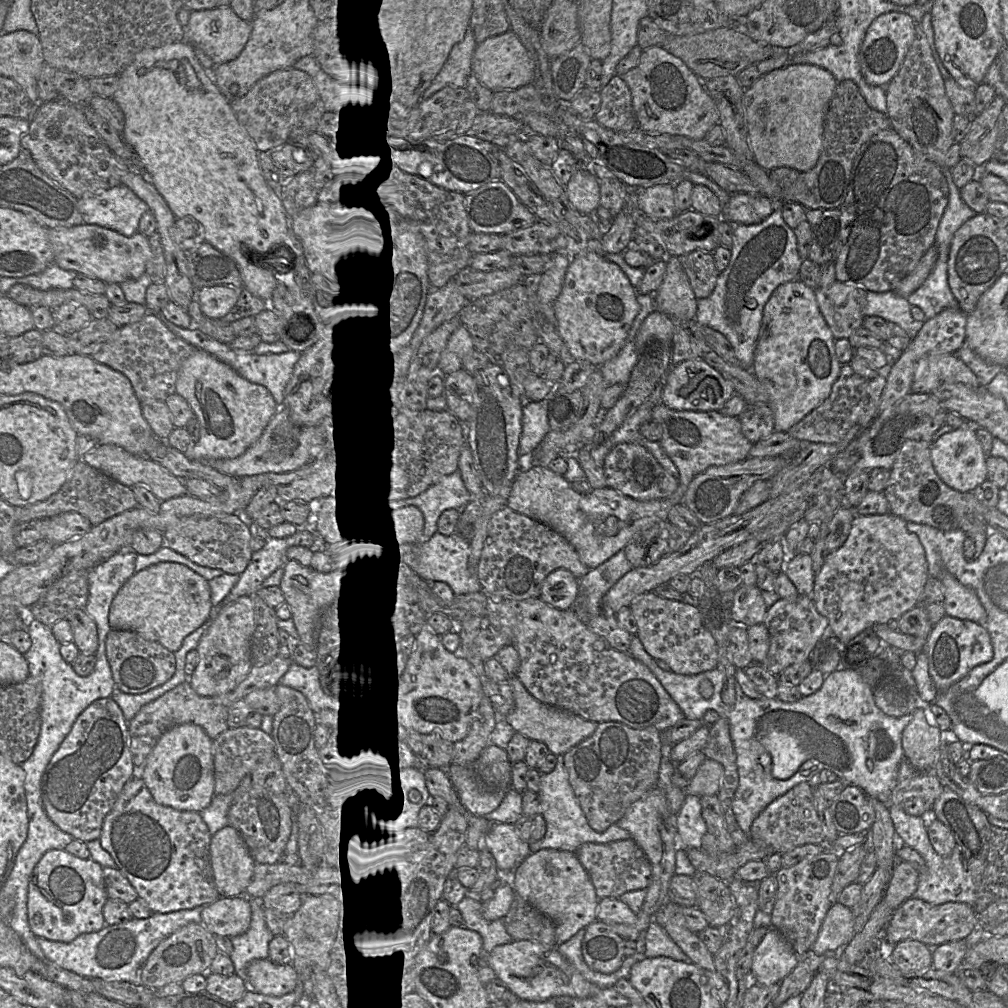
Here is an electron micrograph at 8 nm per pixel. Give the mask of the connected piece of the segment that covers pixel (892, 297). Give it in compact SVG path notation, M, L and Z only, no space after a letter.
M869 291L863 309L864 316L879 316L901 326L913 339L924 325L924 321L915 320L911 314L912 305L908 299L896 291Z

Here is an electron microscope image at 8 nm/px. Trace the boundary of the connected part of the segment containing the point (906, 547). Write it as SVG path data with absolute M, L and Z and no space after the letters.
M892 513L857 515L846 542L830 552L820 572L814 578L811 594L817 611L829 621L828 633L845 645L867 628L898 620L917 605L929 578L924 548L918 536L907 529L907 522Z

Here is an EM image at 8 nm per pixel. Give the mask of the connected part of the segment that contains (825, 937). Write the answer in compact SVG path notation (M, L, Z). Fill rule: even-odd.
M837 901L830 906L826 913L811 950L818 955L833 954L848 944L854 934L853 910Z

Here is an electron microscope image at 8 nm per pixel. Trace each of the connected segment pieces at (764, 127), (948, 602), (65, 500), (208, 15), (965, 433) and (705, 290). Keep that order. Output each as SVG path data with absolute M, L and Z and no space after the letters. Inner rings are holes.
M792 64L762 74L750 88L746 88L743 108L749 132L749 142L754 161L767 172L790 167L809 171L815 167L822 150L824 122L838 81L834 75L821 66L813 64Z
M943 572L938 579L944 586L945 614L961 620L970 620L985 627L986 612L975 591L961 584L948 572Z
M79 460L66 482L48 499L24 507L15 507L18 523L49 518L65 512L77 512L86 517L93 526L138 506L131 487L125 486L107 474Z
M226 6L192 11L189 23L183 30L184 42L200 48L215 65L221 65L238 58L250 38L252 24L239 18L230 6Z
M969 422L942 435L931 445L931 461L935 472L946 485L959 492L972 492L987 480L986 457L977 438L976 427Z
M695 250L678 257L697 299L709 297L721 273L716 267L713 253Z

